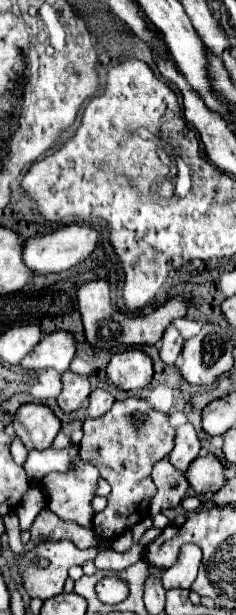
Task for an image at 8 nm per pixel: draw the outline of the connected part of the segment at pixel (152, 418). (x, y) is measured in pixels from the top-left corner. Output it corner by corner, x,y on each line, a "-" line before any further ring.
127,398
123,402
115,402
105,416
95,420
87,418
83,432
85,436
79,444
81,460
93,464
101,478
111,486
107,508
93,516
93,530
101,540
113,540
147,516
149,502
155,496
151,468
173,450
175,428
169,426
165,414
153,410
145,400

